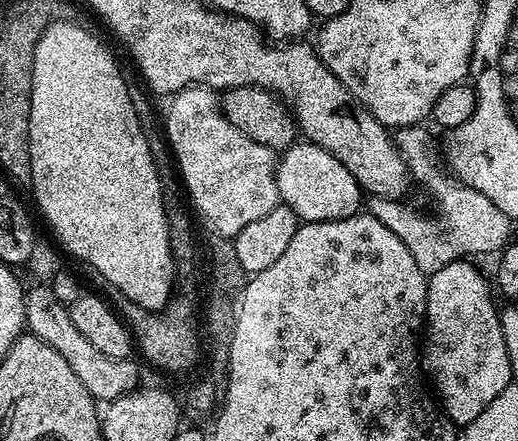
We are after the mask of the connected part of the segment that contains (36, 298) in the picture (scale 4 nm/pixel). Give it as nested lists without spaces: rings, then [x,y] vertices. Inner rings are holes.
[[[52,287],[29,288],[25,294],[25,326],[32,335],[39,337],[51,350],[55,350],[71,366],[71,371],[83,382],[85,389],[92,394],[93,399],[98,402],[117,400],[128,392],[138,387],[137,368],[132,359],[116,360],[107,358],[100,350],[95,350],[83,334],[79,334],[75,322],[71,322],[71,314],[67,305],[55,298]]]

